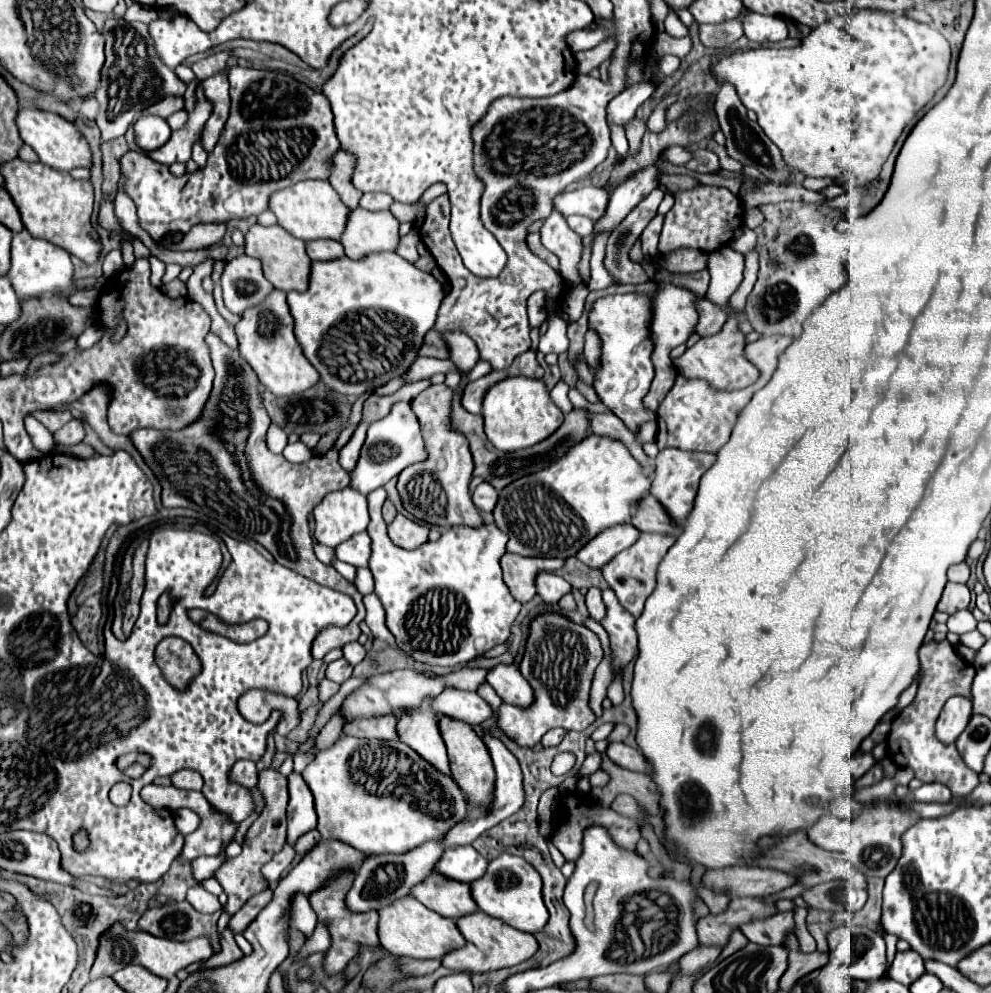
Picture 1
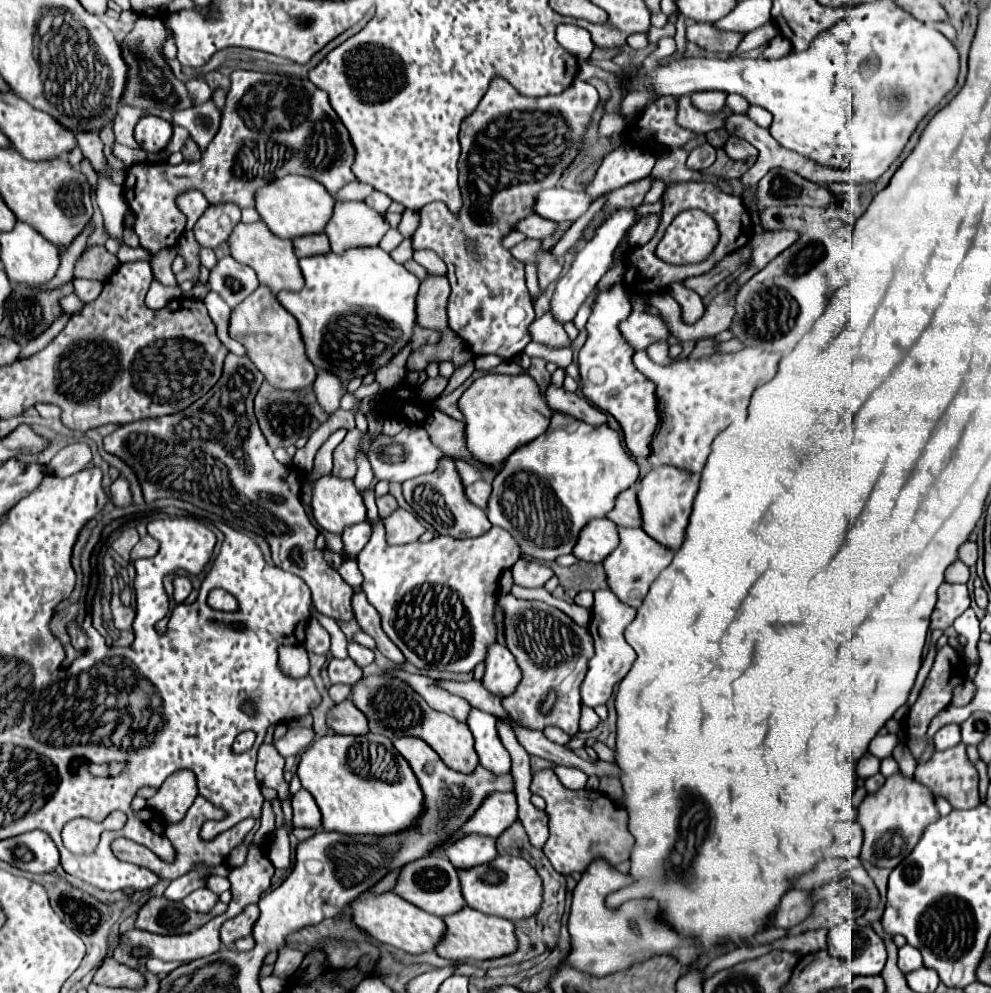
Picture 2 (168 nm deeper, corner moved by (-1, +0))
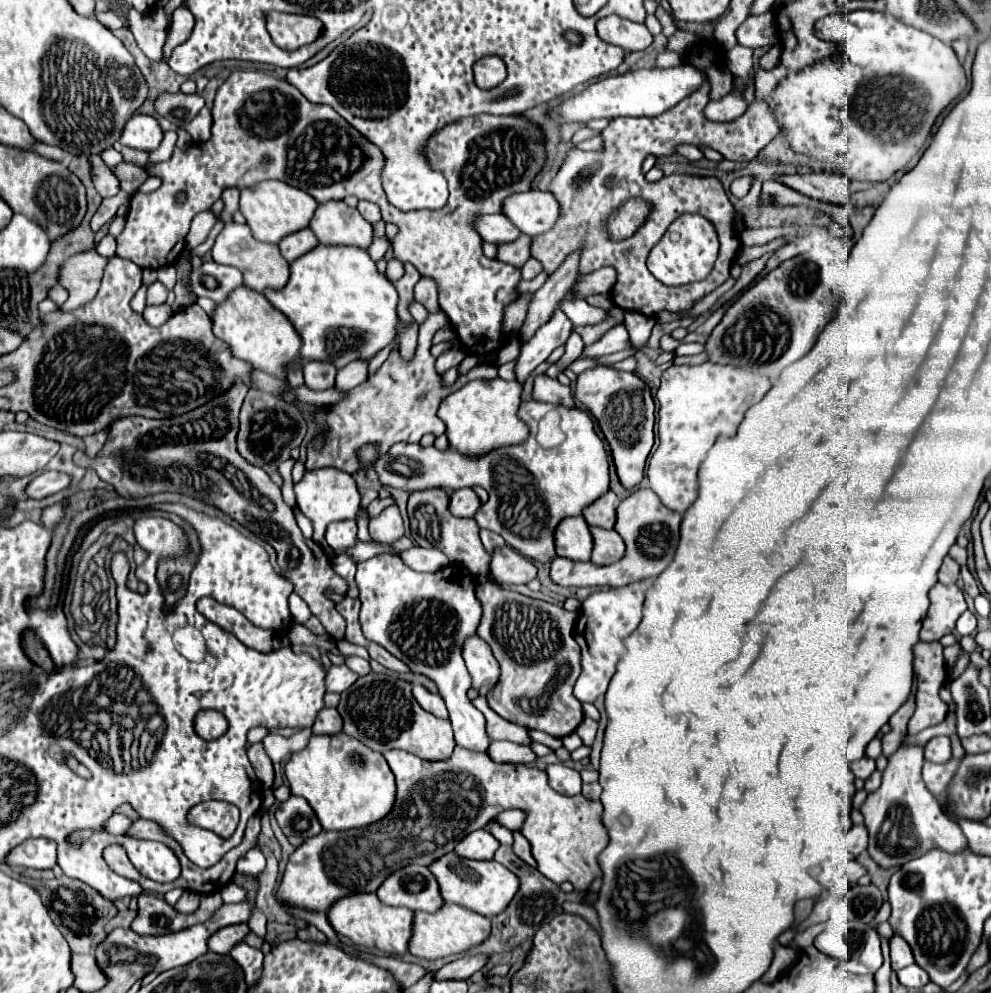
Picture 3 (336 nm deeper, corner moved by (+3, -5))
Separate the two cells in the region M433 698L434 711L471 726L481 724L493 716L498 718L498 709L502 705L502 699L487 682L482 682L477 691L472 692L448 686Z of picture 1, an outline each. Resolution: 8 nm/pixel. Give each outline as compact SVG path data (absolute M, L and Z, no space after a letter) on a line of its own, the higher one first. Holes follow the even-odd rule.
M482 682L482 684L479 684L477 693L479 693L485 701L487 701L490 708L494 711L494 717L498 718L498 709L499 706L502 705L502 699L497 696L497 693L495 693L493 687L487 684L487 682Z
M448 686L442 693L433 697L432 709L449 718L468 723L481 724L494 716L487 701L477 693Z

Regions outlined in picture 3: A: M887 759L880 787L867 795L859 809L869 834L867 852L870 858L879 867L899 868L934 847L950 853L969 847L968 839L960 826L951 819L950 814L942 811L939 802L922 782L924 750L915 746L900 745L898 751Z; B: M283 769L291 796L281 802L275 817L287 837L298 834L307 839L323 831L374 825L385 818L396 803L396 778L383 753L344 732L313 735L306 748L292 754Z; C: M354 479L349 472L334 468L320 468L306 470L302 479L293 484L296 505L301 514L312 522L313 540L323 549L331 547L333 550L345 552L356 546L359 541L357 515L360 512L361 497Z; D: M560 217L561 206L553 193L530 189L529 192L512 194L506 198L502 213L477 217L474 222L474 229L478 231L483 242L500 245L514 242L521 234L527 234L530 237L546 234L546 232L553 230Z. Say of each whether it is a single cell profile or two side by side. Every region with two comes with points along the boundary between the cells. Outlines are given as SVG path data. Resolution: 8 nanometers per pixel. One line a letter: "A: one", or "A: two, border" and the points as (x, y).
A: one
B: two, border (291, 795), (300, 795), (307, 801), (323, 830)
C: two, border (356, 519), (333, 521), (326, 528), (324, 534), (325, 542), (329, 546)
D: two, border (502, 213), (513, 223), (522, 233)

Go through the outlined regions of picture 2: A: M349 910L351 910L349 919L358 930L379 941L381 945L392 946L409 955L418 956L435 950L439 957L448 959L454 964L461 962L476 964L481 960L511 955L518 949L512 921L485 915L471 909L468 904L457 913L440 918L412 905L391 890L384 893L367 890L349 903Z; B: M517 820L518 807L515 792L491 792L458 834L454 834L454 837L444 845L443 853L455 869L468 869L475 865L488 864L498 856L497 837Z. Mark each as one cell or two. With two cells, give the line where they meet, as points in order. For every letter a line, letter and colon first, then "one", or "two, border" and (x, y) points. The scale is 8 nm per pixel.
A: two, border (442, 918), (445, 929), (441, 938), (435, 944), (435, 949)
B: two, border (496, 838), (482, 835), (478, 832), (467, 832), (451, 843), (448, 843)

